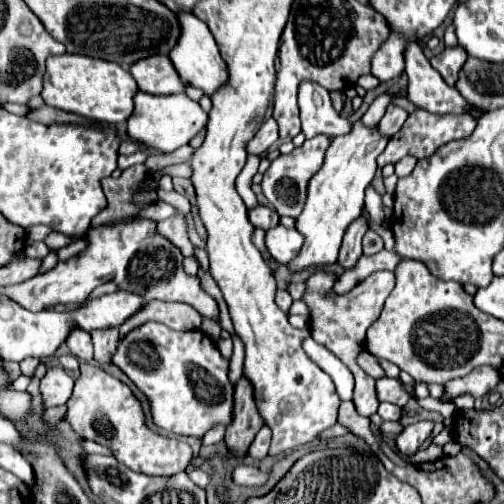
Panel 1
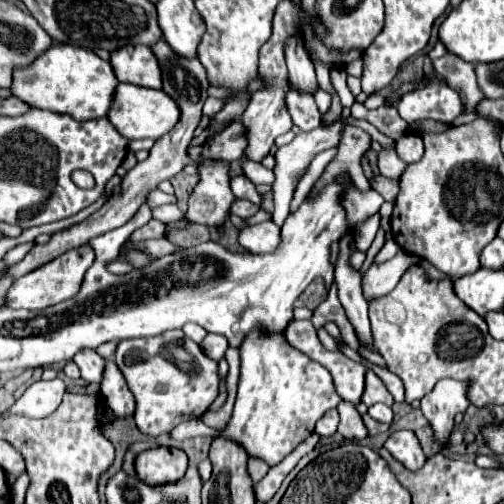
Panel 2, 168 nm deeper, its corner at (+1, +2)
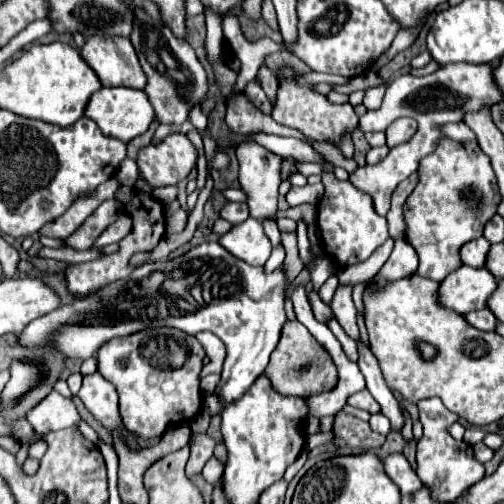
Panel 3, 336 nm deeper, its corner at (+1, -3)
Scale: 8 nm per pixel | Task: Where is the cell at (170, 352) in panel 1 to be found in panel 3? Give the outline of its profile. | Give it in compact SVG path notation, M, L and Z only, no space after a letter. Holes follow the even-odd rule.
M145 328L119 340L109 340L97 352L97 370L119 394L119 410L125 428L139 438L161 436L173 422L191 420L201 408L199 372L205 350L195 336L177 328Z

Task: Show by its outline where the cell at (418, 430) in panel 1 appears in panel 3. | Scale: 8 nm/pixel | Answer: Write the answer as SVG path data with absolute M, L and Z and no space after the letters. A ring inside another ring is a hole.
M399 452L399 454L391 454L383 460L385 464L385 472L387 476L393 480L393 484L399 488L401 496L407 496L407 494L413 494L417 492L423 484L419 482L415 470L409 466L407 458Z

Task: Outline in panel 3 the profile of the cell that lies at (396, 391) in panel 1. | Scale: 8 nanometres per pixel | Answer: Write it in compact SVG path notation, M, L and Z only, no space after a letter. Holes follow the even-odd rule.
M361 390L361 392L351 394L351 396L347 398L347 404L353 406L353 408L363 408L363 410L367 410L367 412L371 412L371 414L379 412L379 404L375 404L373 396L371 396L367 390Z

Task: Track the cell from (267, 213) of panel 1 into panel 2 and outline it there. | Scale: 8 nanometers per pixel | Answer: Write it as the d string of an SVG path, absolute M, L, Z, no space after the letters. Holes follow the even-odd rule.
M237 199L235 205L233 205L233 209L231 209L231 213L233 213L233 215L239 215L241 219L249 219L257 209L259 209L257 205L251 205L249 201L241 201L241 199Z

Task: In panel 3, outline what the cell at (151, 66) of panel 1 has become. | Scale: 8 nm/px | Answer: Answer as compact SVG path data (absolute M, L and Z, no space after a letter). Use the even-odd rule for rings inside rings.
M89 36L79 48L83 60L95 70L103 86L127 86L143 90L147 76L141 70L135 48L123 36Z

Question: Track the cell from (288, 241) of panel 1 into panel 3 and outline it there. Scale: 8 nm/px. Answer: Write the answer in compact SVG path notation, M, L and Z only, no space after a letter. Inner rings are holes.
M247 218L243 224L233 226L219 238L219 244L235 258L251 266L263 266L273 250L269 238L263 232L263 224L253 218Z

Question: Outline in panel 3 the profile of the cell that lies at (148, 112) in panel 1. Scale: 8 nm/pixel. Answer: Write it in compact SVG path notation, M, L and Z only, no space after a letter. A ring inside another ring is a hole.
M101 88L99 92L95 92L95 96L91 96L85 116L91 118L101 128L101 132L105 136L113 136L113 138L119 138L123 142L129 142L129 140L133 140L135 136L143 134L149 128L155 112L153 112L153 106L149 104L143 90Z

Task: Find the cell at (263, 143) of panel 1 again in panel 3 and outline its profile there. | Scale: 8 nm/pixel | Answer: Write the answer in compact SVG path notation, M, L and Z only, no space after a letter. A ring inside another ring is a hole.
M169 134L159 144L149 144L137 154L139 172L157 190L185 180L197 164L197 150L183 134Z

